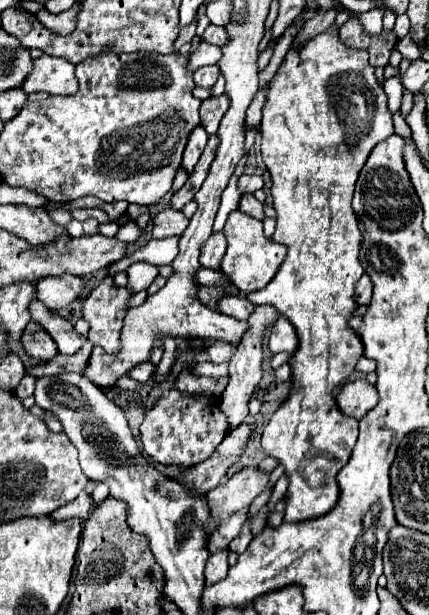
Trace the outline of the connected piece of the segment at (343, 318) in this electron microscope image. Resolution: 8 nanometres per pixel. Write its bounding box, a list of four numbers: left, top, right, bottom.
[245,26,393,522]

